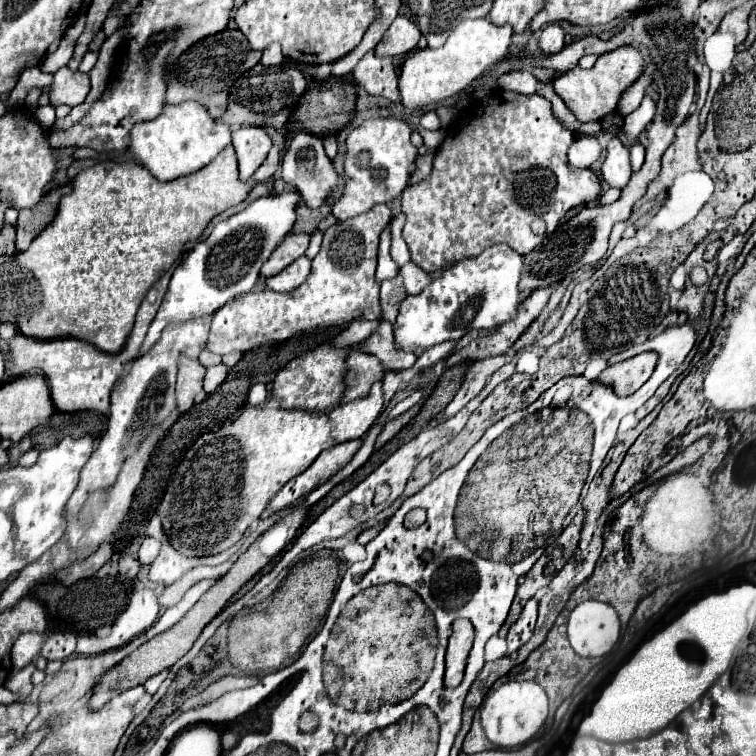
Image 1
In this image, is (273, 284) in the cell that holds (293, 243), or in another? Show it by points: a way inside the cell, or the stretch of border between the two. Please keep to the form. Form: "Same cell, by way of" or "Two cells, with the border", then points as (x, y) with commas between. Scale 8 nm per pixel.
Two cells, with the border (266, 279), (276, 276), (278, 272), (284, 270), (294, 260), (305, 255)

